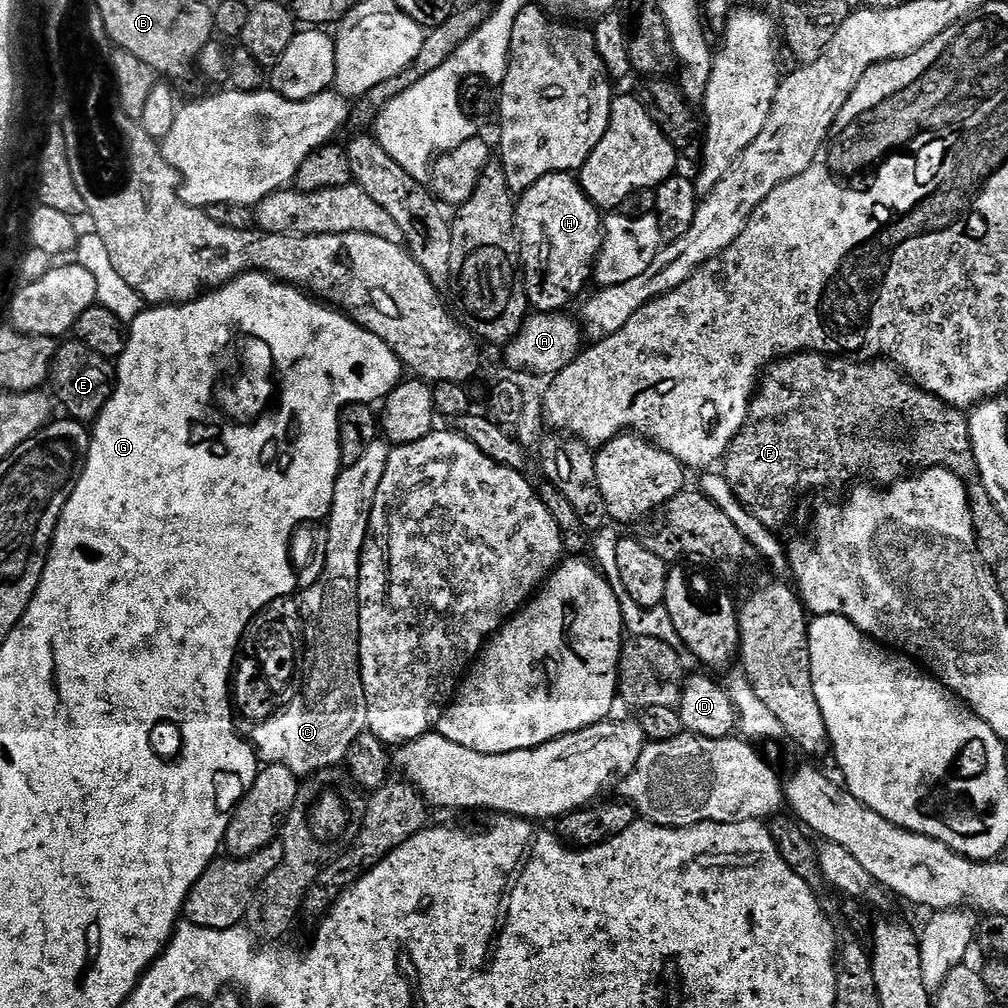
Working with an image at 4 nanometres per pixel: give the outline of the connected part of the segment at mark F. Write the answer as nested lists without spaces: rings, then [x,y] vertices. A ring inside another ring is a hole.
[[[800,352],[764,369],[748,408],[748,420],[722,461],[722,474],[738,502],[771,530],[779,530],[791,518],[796,499],[811,488],[824,488],[859,476],[887,486],[925,468],[948,468],[965,482],[976,476],[968,416],[912,383],[887,359],[861,362],[811,352]]]

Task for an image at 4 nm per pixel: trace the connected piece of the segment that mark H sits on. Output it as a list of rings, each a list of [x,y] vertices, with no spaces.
[[[555,172],[538,178],[519,197],[516,206],[516,236],[518,237],[518,264],[522,269],[524,292],[528,303],[537,313],[556,314],[564,308],[593,279],[596,256],[602,239],[602,212],[592,199],[580,189],[580,181],[567,172]]]

